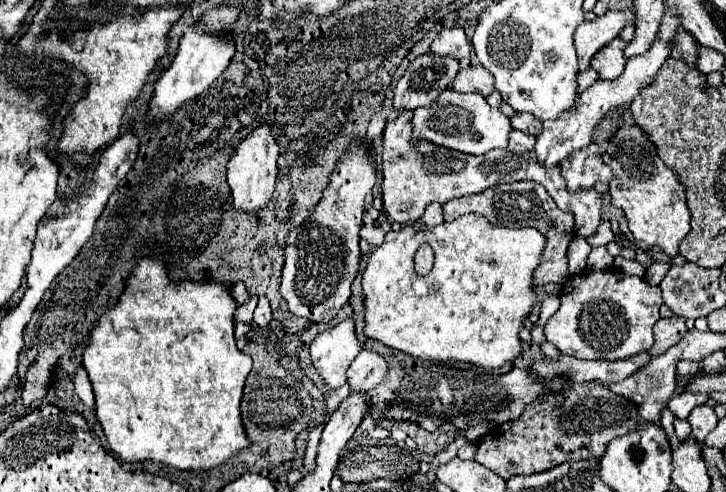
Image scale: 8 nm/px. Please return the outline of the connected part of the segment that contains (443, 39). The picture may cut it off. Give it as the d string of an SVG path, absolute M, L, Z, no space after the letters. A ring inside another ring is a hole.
M445 28L431 44L431 54L437 58L453 58L463 62L469 58L471 44L463 32L463 28Z

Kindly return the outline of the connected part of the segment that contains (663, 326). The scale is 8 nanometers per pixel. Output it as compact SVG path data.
M673 316L669 320L659 320L653 330L655 330L655 344L651 348L651 356L663 354L667 348L675 346L687 334L685 318L681 318L681 316Z

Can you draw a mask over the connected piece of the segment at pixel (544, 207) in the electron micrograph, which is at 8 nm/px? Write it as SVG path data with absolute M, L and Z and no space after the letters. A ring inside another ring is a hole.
M511 182L511 184L501 184L487 188L483 192L463 196L463 198L453 198L443 204L443 214L445 222L453 222L455 218L469 214L469 212L479 212L485 214L491 222L497 222L497 226L531 226L541 230L547 236L547 246L545 246L545 258L541 262L541 270L537 270L537 286L543 286L547 282L557 282L563 284L567 282L567 246L575 238L575 224L573 224L573 214L561 212L553 198L549 198L547 190L543 186L537 186L535 182Z

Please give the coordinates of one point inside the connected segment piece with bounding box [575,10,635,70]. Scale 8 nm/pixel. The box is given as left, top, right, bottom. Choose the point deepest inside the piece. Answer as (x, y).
(591, 36)

